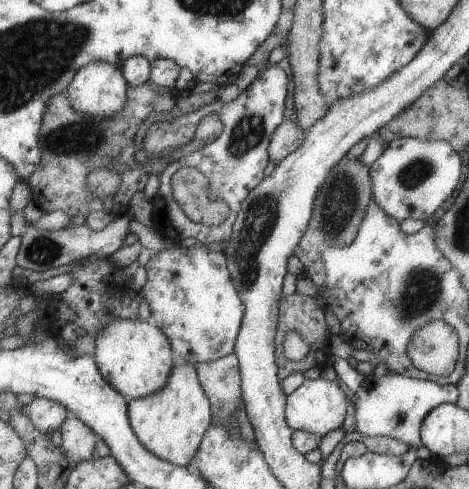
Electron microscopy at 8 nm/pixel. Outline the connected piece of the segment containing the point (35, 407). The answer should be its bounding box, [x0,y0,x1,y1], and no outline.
[24,397,69,436]

